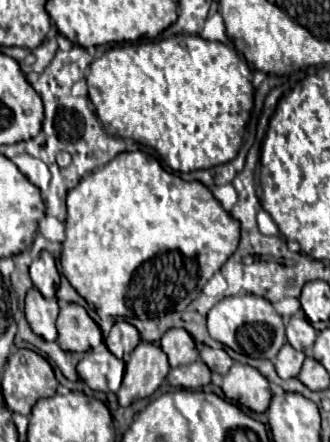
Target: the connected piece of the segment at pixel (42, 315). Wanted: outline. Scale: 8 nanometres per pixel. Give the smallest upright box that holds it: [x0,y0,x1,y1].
[26,287,58,341]

